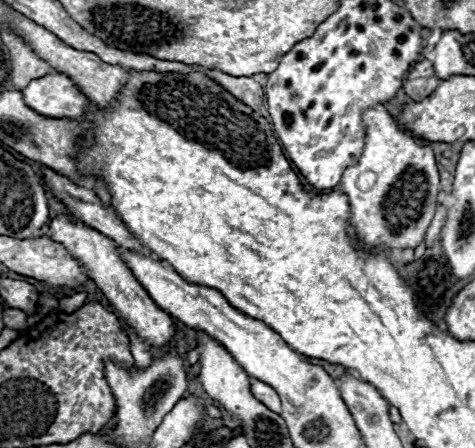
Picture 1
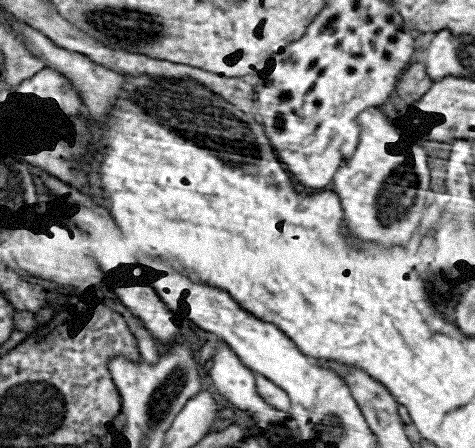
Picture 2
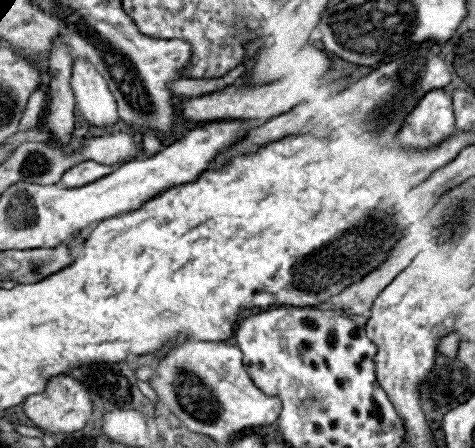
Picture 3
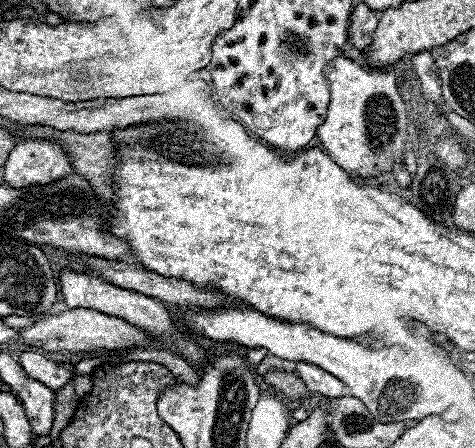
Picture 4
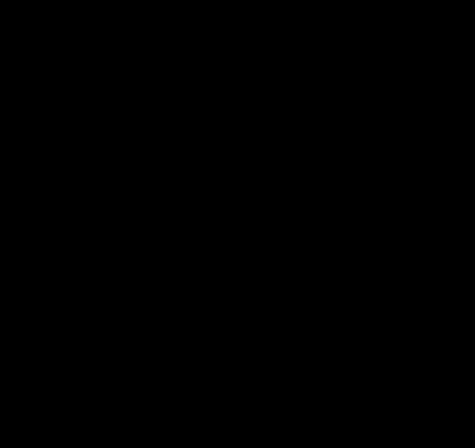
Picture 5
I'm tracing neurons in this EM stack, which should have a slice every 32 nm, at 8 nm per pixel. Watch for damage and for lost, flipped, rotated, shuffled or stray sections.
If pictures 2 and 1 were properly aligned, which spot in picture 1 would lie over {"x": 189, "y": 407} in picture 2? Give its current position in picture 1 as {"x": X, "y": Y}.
{"x": 180, "y": 407}

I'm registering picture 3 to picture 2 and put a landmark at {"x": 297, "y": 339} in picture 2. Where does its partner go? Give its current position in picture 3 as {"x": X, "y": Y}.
{"x": 119, "y": 223}

